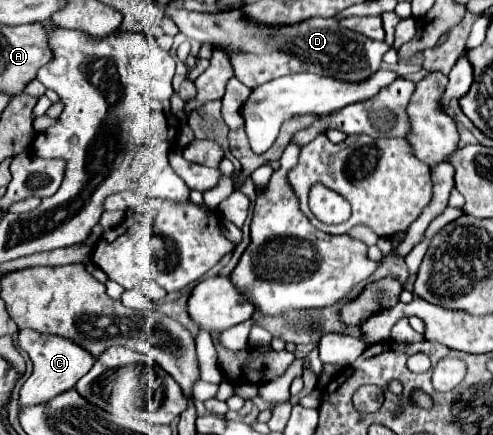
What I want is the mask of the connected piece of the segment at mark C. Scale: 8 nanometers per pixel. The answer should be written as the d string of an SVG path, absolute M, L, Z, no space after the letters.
M18 329L18 347L24 349L34 363L32 375L20 389L20 409L48 403L48 399L54 399L56 395L72 389L78 379L86 375L88 369L94 365L94 357L88 355L88 351L84 351L76 343L70 343L70 339L42 335L32 329Z

